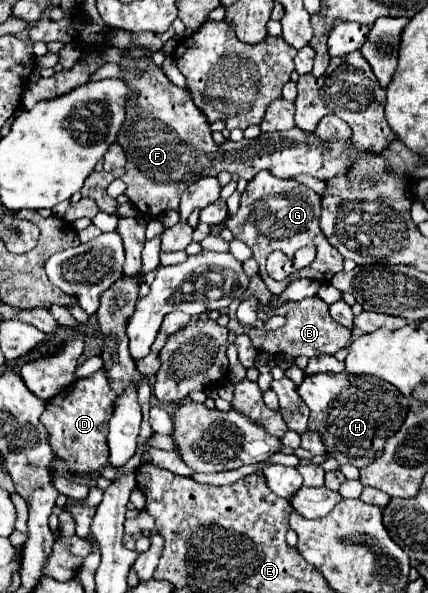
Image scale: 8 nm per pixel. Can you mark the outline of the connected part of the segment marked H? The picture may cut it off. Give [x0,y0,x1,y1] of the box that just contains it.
[297,374,409,468]

